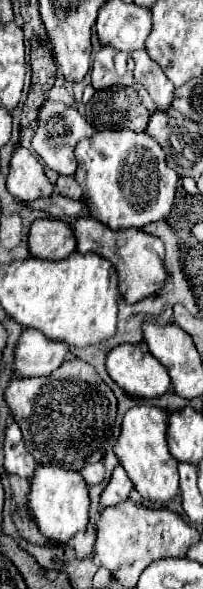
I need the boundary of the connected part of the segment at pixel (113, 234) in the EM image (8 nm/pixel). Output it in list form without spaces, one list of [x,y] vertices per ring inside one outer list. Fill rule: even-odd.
[[[79,217],[73,223],[73,233],[79,253],[97,253],[99,257],[107,257],[113,263],[117,271],[119,293],[127,303],[151,297],[159,293],[159,289],[163,289],[167,281],[167,271],[163,265],[163,241],[159,241],[157,237],[147,235],[141,229],[113,231],[107,229],[107,225],[99,225],[99,221],[95,221],[93,217]]]

